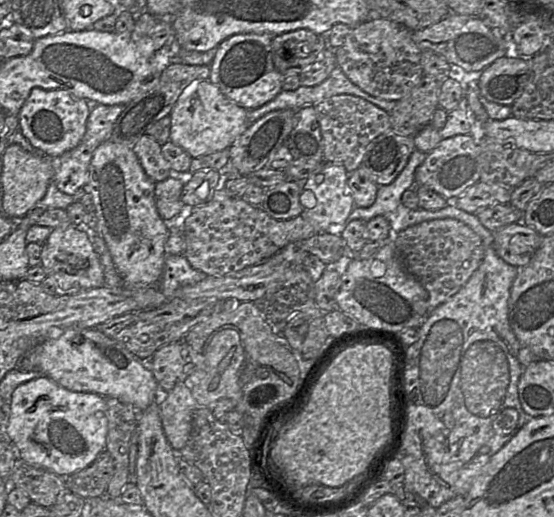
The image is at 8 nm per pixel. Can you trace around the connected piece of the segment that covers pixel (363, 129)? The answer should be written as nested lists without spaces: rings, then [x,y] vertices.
[[[334,95],[323,100],[314,108],[323,142],[324,162],[342,165],[348,173],[361,166],[367,146],[390,129],[390,114],[358,96]]]

